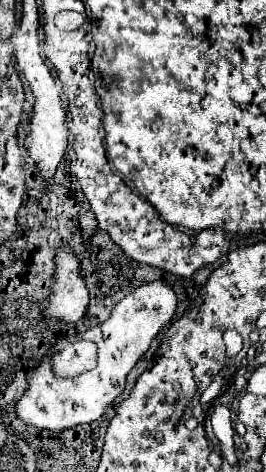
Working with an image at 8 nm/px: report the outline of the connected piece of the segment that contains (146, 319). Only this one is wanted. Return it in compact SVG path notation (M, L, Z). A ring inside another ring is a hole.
M155 280L151 284L145 284L145 286L139 286L135 288L131 294L127 294L111 312L109 320L83 332L81 338L83 340L89 340L89 342L95 342L97 344L97 366L89 372L83 372L75 378L59 378L52 371L50 360L54 353L61 350L63 342L61 340L59 344L55 344L49 353L45 355L39 366L33 370L28 378L27 392L21 396L21 400L17 402L17 416L31 424L31 426L37 426L37 428L43 428L43 430L53 430L53 432L61 432L61 430L67 430L67 428L73 428L77 424L87 424L87 422L93 422L97 418L101 418L105 414L105 408L117 398L121 396L121 392L125 390L125 378L127 374L135 368L137 360L149 350L151 346L151 340L162 331L167 323L170 323L177 307L176 294L169 288L163 280Z

